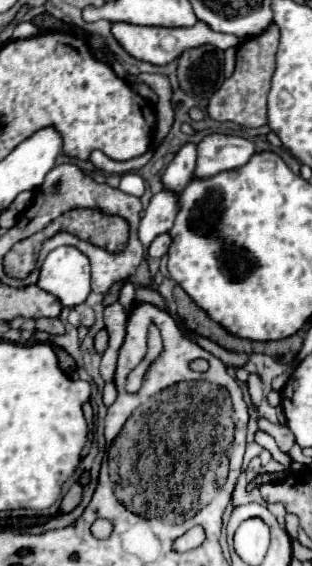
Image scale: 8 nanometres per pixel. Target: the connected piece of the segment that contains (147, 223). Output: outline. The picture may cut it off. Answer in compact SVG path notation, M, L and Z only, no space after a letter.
M165 189L151 197L151 203L145 209L139 225L139 239L145 247L149 247L157 235L167 233L173 227L175 211L179 211L179 195L179 191Z

